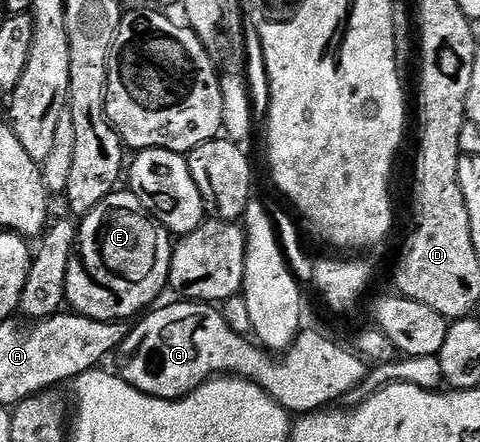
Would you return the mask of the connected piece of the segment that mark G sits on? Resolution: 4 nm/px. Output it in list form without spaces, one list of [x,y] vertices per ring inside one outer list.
[[[197,301],[174,302],[178,303],[151,310],[143,323],[129,328],[129,335],[121,343],[122,351],[130,351],[124,378],[140,393],[157,399],[183,399],[209,379],[241,377],[256,381],[287,413],[313,413],[337,404],[334,402],[341,395],[367,382],[367,360],[318,331],[300,330],[293,346],[281,357],[275,357],[234,332],[217,306]]]

